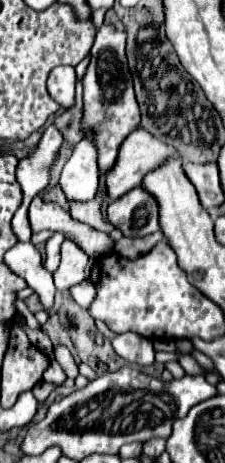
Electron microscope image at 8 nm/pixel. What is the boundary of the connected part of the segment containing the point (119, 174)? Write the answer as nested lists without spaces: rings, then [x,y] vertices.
[[[141,125],[121,143],[117,165],[109,171],[107,191],[111,199],[125,195],[129,189],[141,185],[145,173],[161,167],[165,161],[179,157],[179,151],[171,145],[165,145]]]

